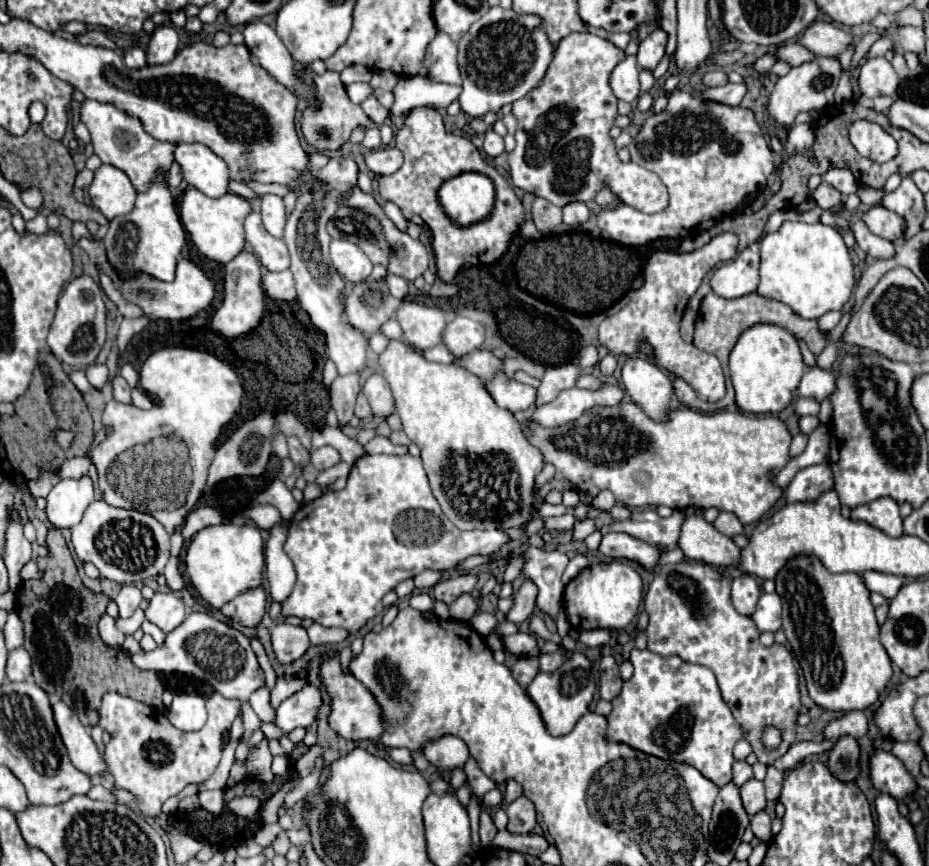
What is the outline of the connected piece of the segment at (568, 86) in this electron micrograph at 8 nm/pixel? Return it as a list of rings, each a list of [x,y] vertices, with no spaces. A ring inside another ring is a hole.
[[[574,32],[560,40],[544,80],[536,88],[532,88],[524,98],[512,104],[512,114],[518,120],[518,128],[515,132],[516,145],[510,152],[508,164],[510,164],[512,184],[516,188],[546,198],[560,208],[570,202],[594,200],[602,186],[608,186],[622,204],[628,204],[646,214],[662,212],[668,206],[668,190],[662,184],[662,180],[654,172],[634,162],[622,164],[616,154],[616,144],[610,138],[610,128],[614,126],[614,120],[618,116],[616,112],[618,100],[610,92],[608,78],[614,66],[624,58],[626,58],[624,52],[618,50],[614,44],[588,32]]]

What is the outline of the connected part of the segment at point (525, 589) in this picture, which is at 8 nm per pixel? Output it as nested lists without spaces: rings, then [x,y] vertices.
[[[524,580],[520,590],[514,594],[514,606],[506,612],[506,620],[514,624],[522,624],[524,620],[530,618],[534,604],[536,604],[536,588],[528,580]]]

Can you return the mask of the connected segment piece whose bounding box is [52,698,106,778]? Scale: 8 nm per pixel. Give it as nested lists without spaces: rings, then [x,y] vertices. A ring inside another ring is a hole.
[[[52,698],[52,712],[72,764],[92,778],[106,772],[106,764],[100,760],[100,752],[90,738],[88,728],[80,724],[78,716],[58,698]]]

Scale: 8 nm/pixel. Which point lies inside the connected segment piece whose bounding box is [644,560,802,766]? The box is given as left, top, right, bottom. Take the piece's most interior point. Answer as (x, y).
(691, 615)

